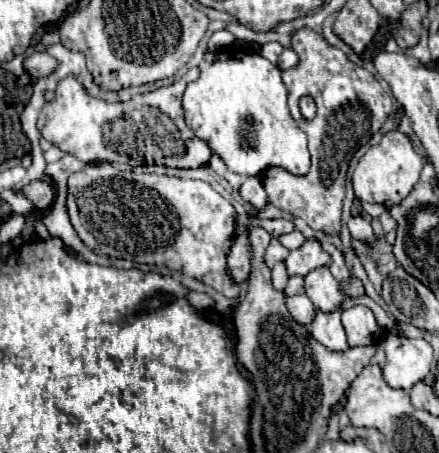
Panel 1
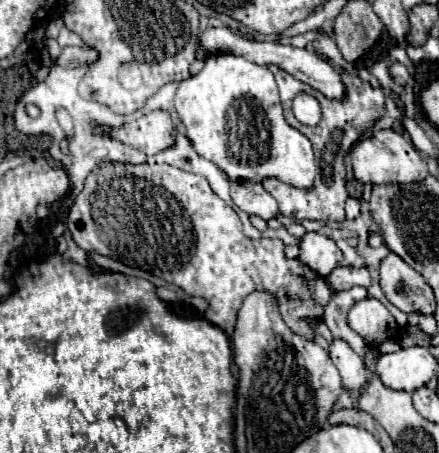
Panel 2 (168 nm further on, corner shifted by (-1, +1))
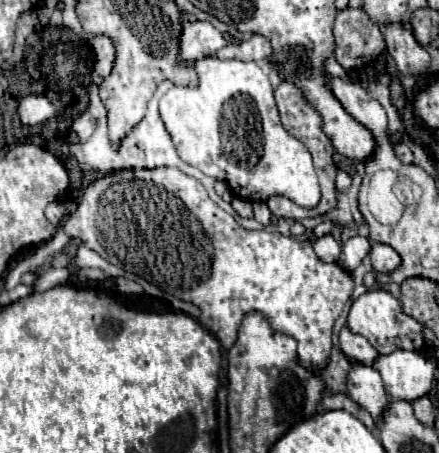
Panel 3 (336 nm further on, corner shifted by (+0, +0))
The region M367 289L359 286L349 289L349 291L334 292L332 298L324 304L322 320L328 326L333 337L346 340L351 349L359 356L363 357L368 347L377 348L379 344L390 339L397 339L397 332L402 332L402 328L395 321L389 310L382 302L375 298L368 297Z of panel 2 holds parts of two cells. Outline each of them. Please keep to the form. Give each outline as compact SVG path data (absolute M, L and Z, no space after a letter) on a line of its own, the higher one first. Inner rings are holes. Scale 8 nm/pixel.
M359 286L349 291L334 292L332 298L324 304L322 314L322 320L332 332L333 337L346 340L351 345L351 349L361 357L364 356L369 345L347 325L347 315L354 304L368 297L367 294L367 289Z
M372 297L364 298L350 308L347 325L375 349L382 342L399 338L397 332L402 332L386 306Z

